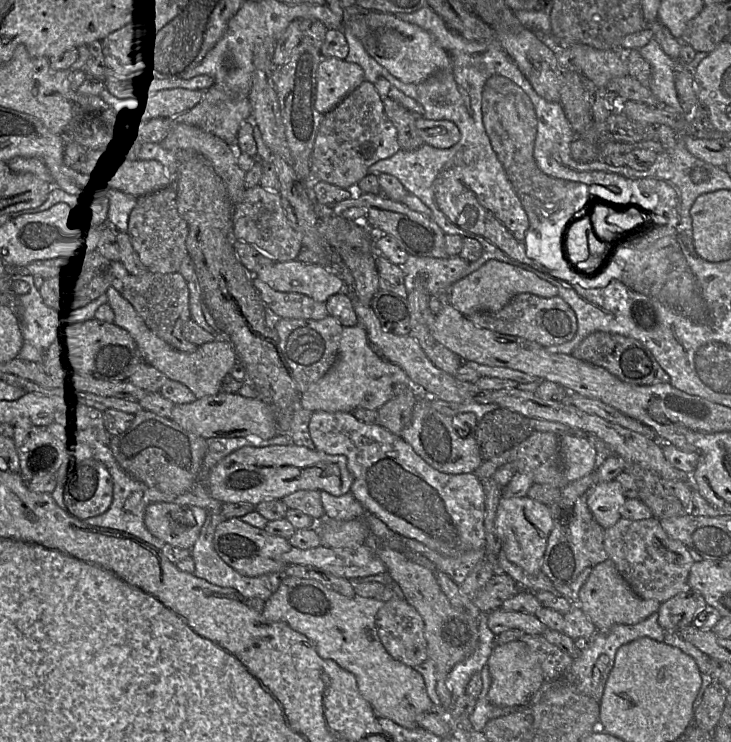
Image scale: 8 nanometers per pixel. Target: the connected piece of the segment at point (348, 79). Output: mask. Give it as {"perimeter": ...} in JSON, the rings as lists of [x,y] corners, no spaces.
{"perimeter":[[[323,57],[317,69],[315,108],[327,114],[365,80],[356,63],[336,57]]]}

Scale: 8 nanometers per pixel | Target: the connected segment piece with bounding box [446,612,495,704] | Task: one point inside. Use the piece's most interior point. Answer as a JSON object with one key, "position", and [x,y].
{"position":[458,678]}

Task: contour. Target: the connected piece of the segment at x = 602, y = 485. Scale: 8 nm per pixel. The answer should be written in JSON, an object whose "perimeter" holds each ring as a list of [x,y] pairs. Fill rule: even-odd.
{"perimeter":[[[615,479],[598,482],[587,497],[587,506],[595,521],[605,530],[620,518],[620,507],[625,501],[621,486]]]}

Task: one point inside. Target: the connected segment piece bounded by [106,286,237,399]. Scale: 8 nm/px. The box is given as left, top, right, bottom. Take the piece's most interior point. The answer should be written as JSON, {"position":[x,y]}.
{"position":[203,371]}

